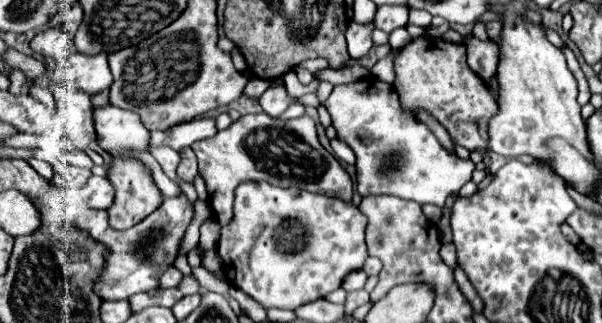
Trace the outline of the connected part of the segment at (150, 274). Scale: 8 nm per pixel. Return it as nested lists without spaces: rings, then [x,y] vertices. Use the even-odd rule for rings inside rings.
[[[185,194],[179,198],[165,198],[157,212],[127,230],[113,230],[105,220],[105,210],[87,210],[83,216],[79,216],[71,228],[89,234],[97,244],[103,244],[107,248],[105,266],[95,278],[95,294],[103,300],[127,300],[133,294],[159,288],[161,274],[179,256],[181,240],[187,226],[191,224],[191,218],[193,208],[189,206]]]

